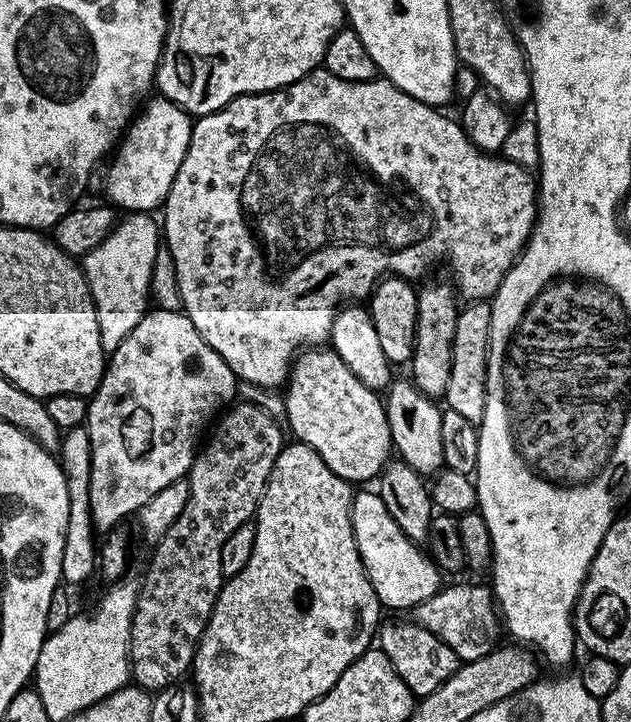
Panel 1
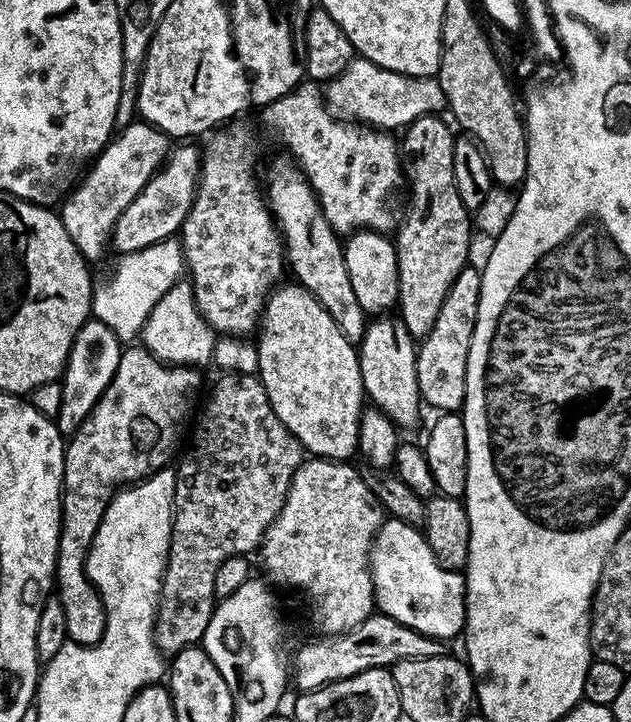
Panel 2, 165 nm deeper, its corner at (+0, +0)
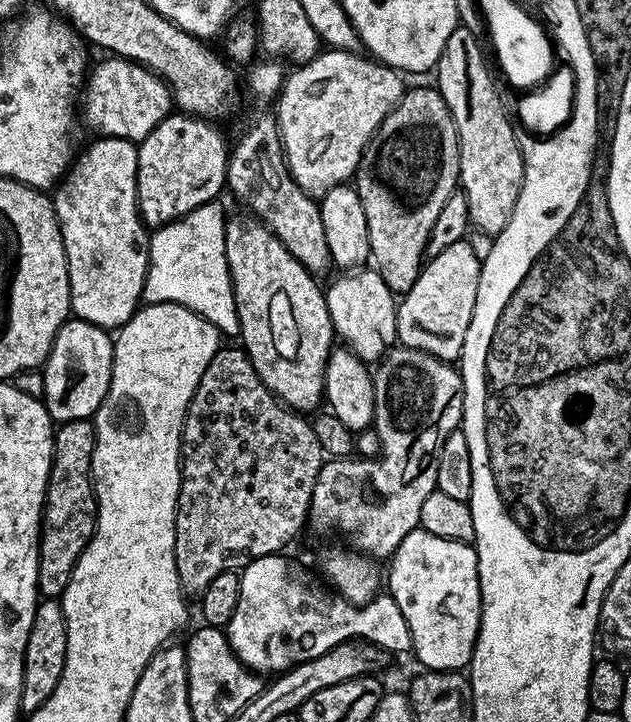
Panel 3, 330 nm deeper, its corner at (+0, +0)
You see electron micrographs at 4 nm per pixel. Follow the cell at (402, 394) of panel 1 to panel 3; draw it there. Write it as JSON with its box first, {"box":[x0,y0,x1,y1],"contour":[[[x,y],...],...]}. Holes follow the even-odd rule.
{"box":[324,270,398,362],"contour":[[[352,270],[347,274],[340,274],[340,277],[333,282],[332,285],[327,285],[324,297],[326,298],[326,306],[330,310],[330,318],[332,319],[332,326],[337,337],[340,336],[343,343],[346,345],[348,351],[353,352],[356,357],[365,362],[379,362],[384,359],[386,353],[397,343],[396,339],[396,327],[398,326],[398,318],[396,317],[396,309],[398,307],[397,297],[390,290],[390,286],[386,286],[386,282],[380,276],[380,273],[375,270],[369,270],[369,272],[364,272],[368,270]]]}

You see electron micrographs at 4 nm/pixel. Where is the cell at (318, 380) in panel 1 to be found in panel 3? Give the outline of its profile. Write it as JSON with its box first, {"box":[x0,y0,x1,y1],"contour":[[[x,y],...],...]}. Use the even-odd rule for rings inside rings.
{"box":[224,214,334,414],"contour":[[[243,214],[244,216],[236,216],[227,221],[224,226],[224,253],[228,259],[228,271],[232,273],[232,295],[234,297],[234,305],[236,304],[236,316],[240,319],[240,336],[242,347],[248,353],[250,362],[254,366],[254,370],[258,370],[258,378],[262,378],[264,385],[278,397],[289,408],[301,413],[308,414],[311,408],[319,409],[324,396],[324,371],[328,365],[328,356],[332,353],[334,347],[334,329],[332,319],[330,318],[330,310],[326,306],[326,298],[324,297],[325,289],[316,285],[317,277],[308,269],[298,263],[290,254],[290,250],[286,250],[286,246],[274,235],[272,229],[268,225],[257,220],[251,214]]]}

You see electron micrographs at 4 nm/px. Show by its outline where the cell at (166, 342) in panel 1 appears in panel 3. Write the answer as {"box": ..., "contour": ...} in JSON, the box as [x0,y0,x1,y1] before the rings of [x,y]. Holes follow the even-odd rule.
{"box":[38,420,96,597],"contour":[[[78,420],[63,421],[52,437],[52,465],[44,495],[38,562],[38,592],[41,597],[63,597],[70,574],[96,529],[96,489],[92,487],[92,451],[95,445],[93,425]]]}

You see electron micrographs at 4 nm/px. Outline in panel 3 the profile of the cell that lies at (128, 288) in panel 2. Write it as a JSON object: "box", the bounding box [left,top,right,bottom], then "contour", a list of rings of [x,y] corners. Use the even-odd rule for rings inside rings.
{"box":[142,202,232,306],"contour":[[[220,202],[203,204],[198,206],[198,210],[194,210],[190,214],[173,220],[170,224],[165,224],[162,228],[157,228],[151,233],[148,245],[148,273],[146,274],[146,282],[144,283],[144,295],[142,297],[144,304],[187,304],[189,306],[200,306],[196,304],[220,304],[223,300],[231,301],[232,295],[232,273],[228,271],[228,259],[224,253],[224,226],[226,223],[226,215],[224,216],[224,208]]]}

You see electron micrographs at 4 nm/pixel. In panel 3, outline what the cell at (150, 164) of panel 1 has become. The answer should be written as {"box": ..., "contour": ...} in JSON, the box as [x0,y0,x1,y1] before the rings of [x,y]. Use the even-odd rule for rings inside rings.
{"box":[54,136,148,330],"contour":[[[113,136],[96,138],[96,141],[85,150],[84,153],[75,157],[74,163],[68,169],[62,183],[55,189],[54,203],[56,205],[56,217],[60,223],[60,233],[64,239],[64,249],[68,259],[68,281],[70,282],[70,294],[72,295],[72,312],[79,319],[97,324],[105,330],[119,330],[125,322],[136,313],[138,305],[144,295],[144,283],[148,273],[148,245],[146,243],[146,225],[140,219],[140,205],[136,202],[136,171],[138,170],[137,145],[131,140],[119,140]]]}

